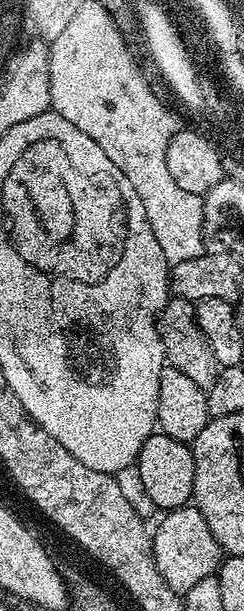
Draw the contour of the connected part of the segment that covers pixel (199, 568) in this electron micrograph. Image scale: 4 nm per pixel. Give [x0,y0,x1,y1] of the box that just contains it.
[151,506,222,594]

